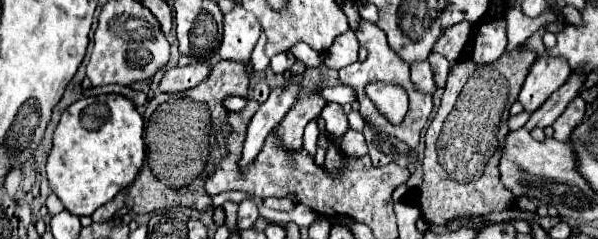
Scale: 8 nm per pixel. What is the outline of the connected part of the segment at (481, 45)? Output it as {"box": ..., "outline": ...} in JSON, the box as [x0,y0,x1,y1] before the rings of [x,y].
{"box":[473,18,507,64],"outline":[[[505,18],[483,22],[477,30],[475,36],[475,46],[473,46],[473,60],[479,64],[489,64],[495,62],[507,46],[507,28],[505,28]]]}

